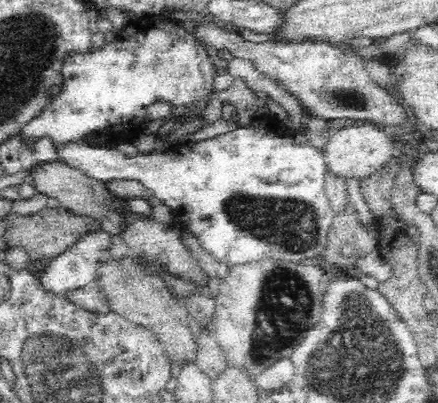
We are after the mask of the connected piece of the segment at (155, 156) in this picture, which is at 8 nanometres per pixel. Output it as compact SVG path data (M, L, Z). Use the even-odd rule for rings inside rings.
M276 118L268 121L267 124L250 122L243 126L238 125L233 131L228 131L228 133L218 135L218 137L212 137L212 139L198 139L196 143L178 144L166 151L157 148L156 151L146 154L139 153L138 155L132 155L132 157L118 151L116 148L95 147L86 142L69 144L57 149L60 150L64 163L70 167L80 168L96 179L104 180L104 182L111 179L137 179L140 181L153 192L156 199L160 199L164 205L179 212L178 221L185 224L194 235L198 236L203 248L212 253L214 258L222 264L250 262L257 260L260 256L274 256L274 258L282 258L289 262L302 263L303 260L310 259L310 257L321 257L322 253L330 247L330 229L334 225L333 220L336 218L336 212L325 190L325 173L328 168L325 162L325 150L314 146L311 140L306 139L305 134L291 132L286 124Z

